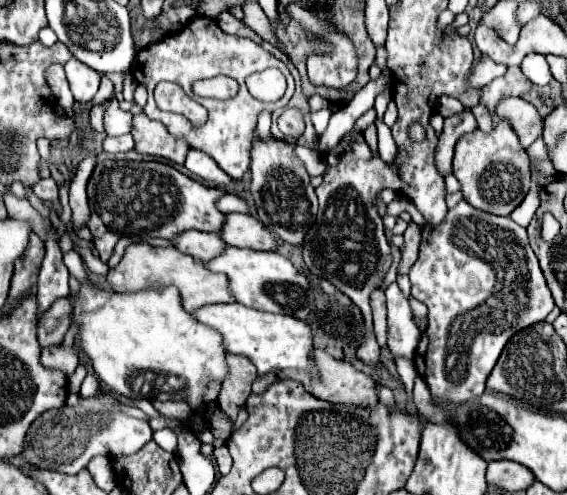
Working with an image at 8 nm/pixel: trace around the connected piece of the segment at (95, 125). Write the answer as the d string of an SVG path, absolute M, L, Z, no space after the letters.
M92 106L90 108L90 116L88 116L88 128L92 132L102 132L104 130L104 124L102 124L102 118L104 118L104 110L106 106Z

